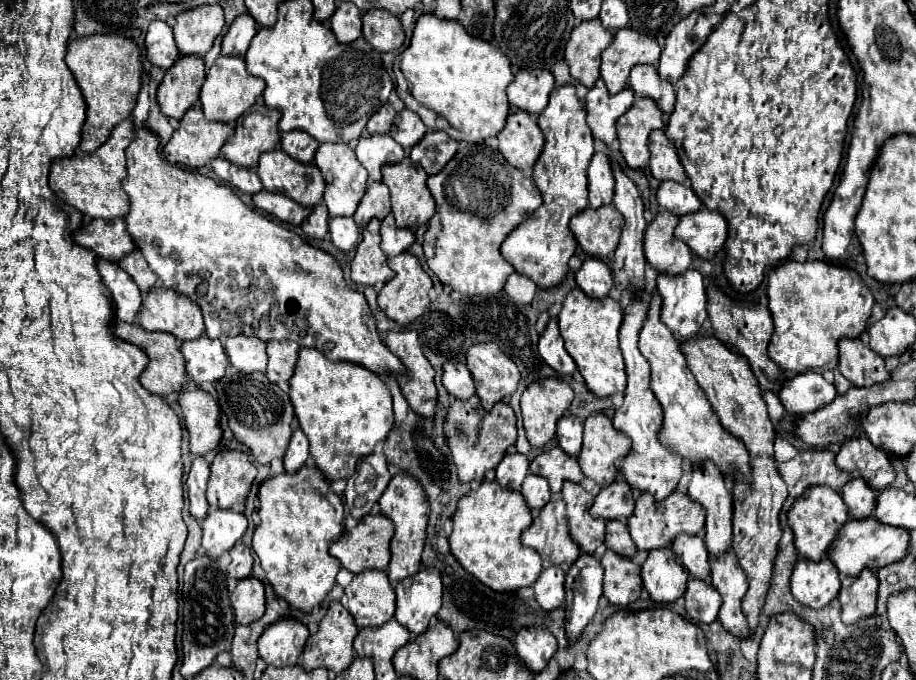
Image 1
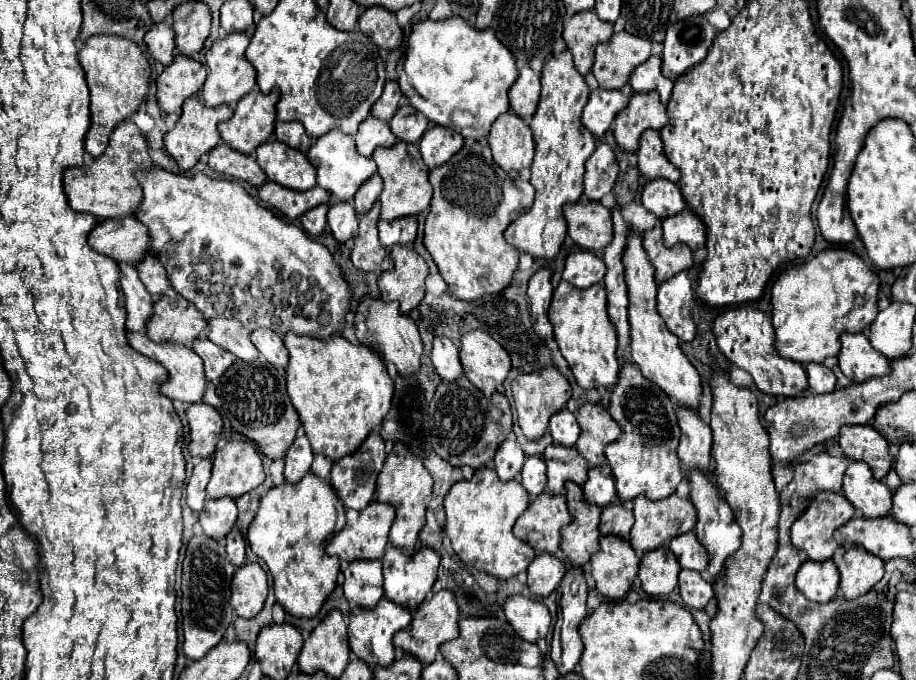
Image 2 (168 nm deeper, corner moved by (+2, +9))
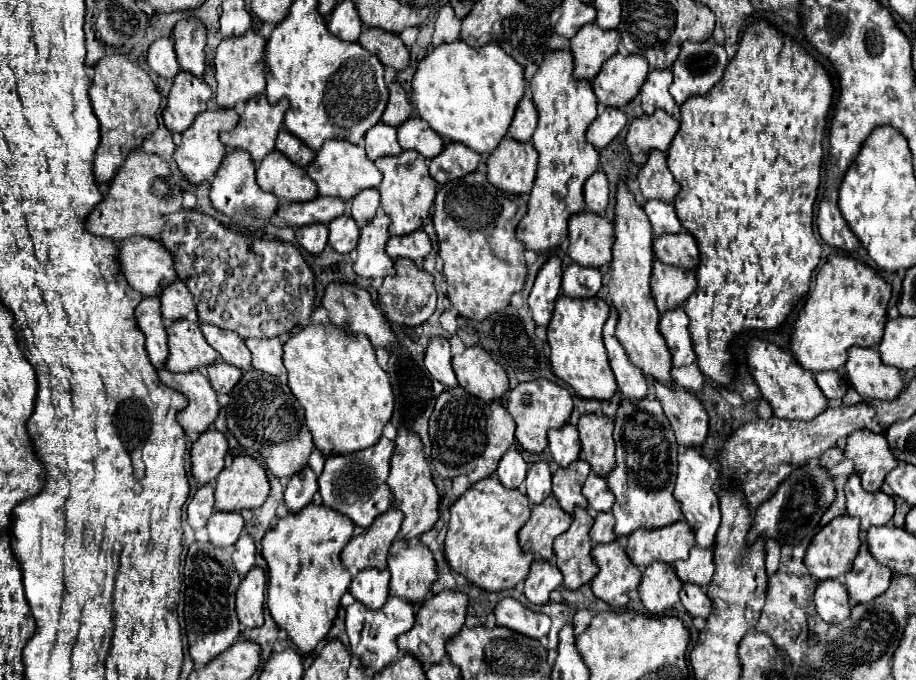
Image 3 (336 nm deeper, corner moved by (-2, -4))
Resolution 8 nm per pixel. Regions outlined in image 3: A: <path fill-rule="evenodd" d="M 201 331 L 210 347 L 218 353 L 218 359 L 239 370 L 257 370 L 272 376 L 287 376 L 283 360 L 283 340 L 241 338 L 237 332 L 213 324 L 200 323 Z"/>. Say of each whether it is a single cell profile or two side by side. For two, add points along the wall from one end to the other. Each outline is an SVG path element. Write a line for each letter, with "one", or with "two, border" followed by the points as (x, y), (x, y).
A: two, border (245, 339), (245, 345), (251, 353), (252, 368)

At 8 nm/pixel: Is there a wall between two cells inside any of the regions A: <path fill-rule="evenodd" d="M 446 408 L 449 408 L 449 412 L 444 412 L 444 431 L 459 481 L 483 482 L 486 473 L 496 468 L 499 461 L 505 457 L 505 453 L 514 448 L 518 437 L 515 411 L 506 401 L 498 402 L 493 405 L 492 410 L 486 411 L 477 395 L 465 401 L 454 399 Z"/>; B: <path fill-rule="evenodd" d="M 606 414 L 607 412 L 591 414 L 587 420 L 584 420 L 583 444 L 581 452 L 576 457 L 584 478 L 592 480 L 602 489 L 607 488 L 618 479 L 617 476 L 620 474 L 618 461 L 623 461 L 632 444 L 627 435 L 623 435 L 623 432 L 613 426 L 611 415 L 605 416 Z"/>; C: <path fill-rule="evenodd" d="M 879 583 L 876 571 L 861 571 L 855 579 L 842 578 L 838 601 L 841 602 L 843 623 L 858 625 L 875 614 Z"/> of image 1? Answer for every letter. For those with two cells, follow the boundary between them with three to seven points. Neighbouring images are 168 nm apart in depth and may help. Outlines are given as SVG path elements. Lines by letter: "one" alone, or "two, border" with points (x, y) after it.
A: one
B: one
C: one

